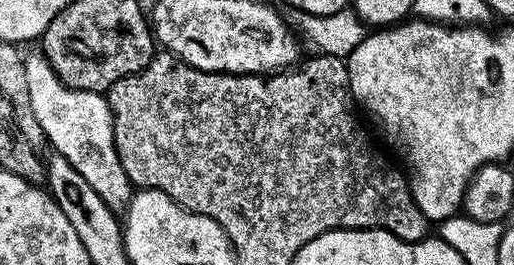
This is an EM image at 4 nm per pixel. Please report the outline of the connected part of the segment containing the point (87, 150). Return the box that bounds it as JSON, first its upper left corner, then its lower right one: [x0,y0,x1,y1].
[25,53,133,213]

